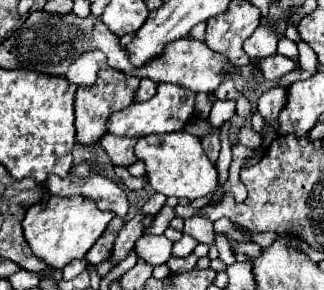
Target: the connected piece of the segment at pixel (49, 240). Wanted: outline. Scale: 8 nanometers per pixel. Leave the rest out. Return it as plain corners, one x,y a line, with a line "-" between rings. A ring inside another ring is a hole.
82,195
50,197
46,203
36,203
28,209
24,219
24,237
36,257
44,259
54,269
64,269
70,261
84,259
88,249
114,217
116,215
112,215
112,211
100,211
92,199

